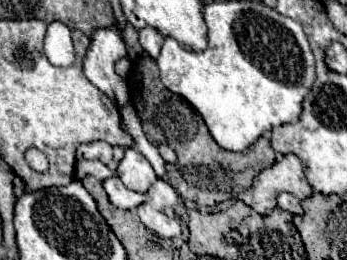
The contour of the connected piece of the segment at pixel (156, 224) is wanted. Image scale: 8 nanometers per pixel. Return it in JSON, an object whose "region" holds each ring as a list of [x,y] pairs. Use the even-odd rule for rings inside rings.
{"region":[[[143,203],[139,209],[139,219],[141,223],[155,231],[159,237],[179,237],[181,235],[181,219],[179,217],[167,217],[163,211],[157,211],[153,207],[149,207],[147,203]]]}

